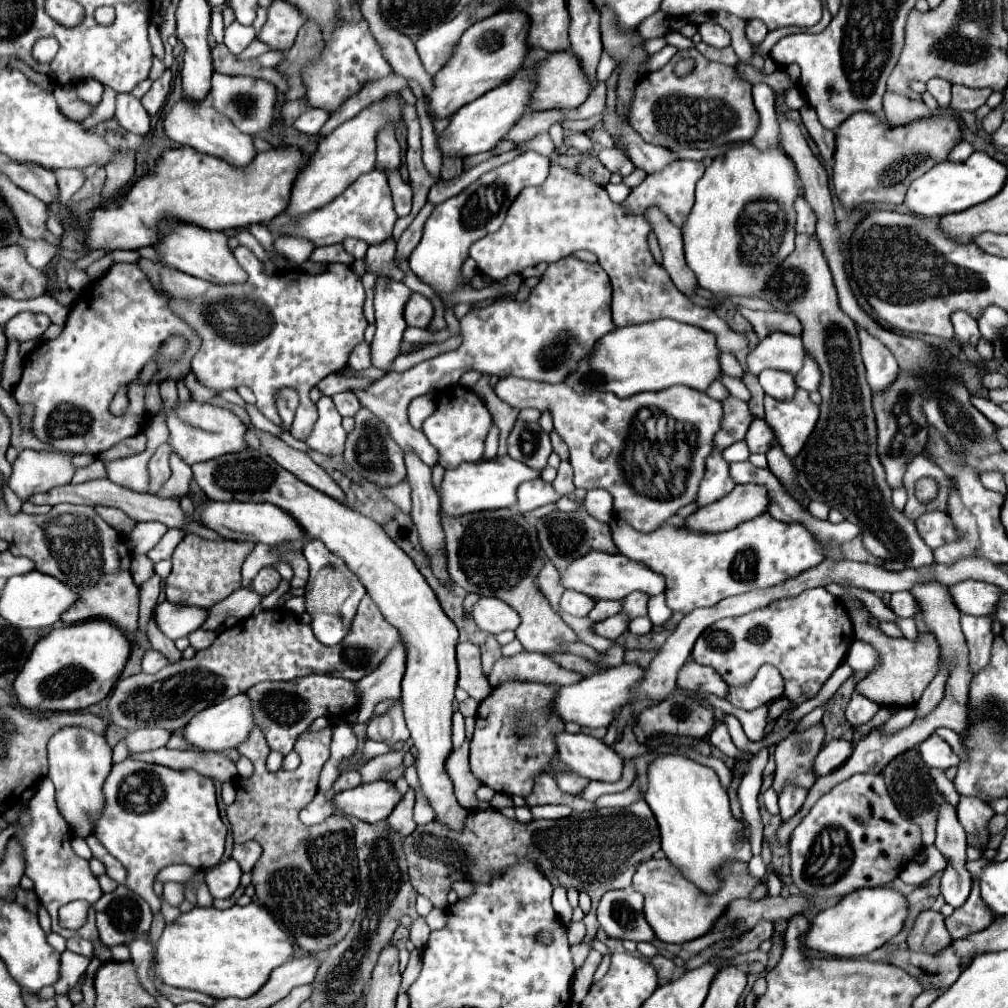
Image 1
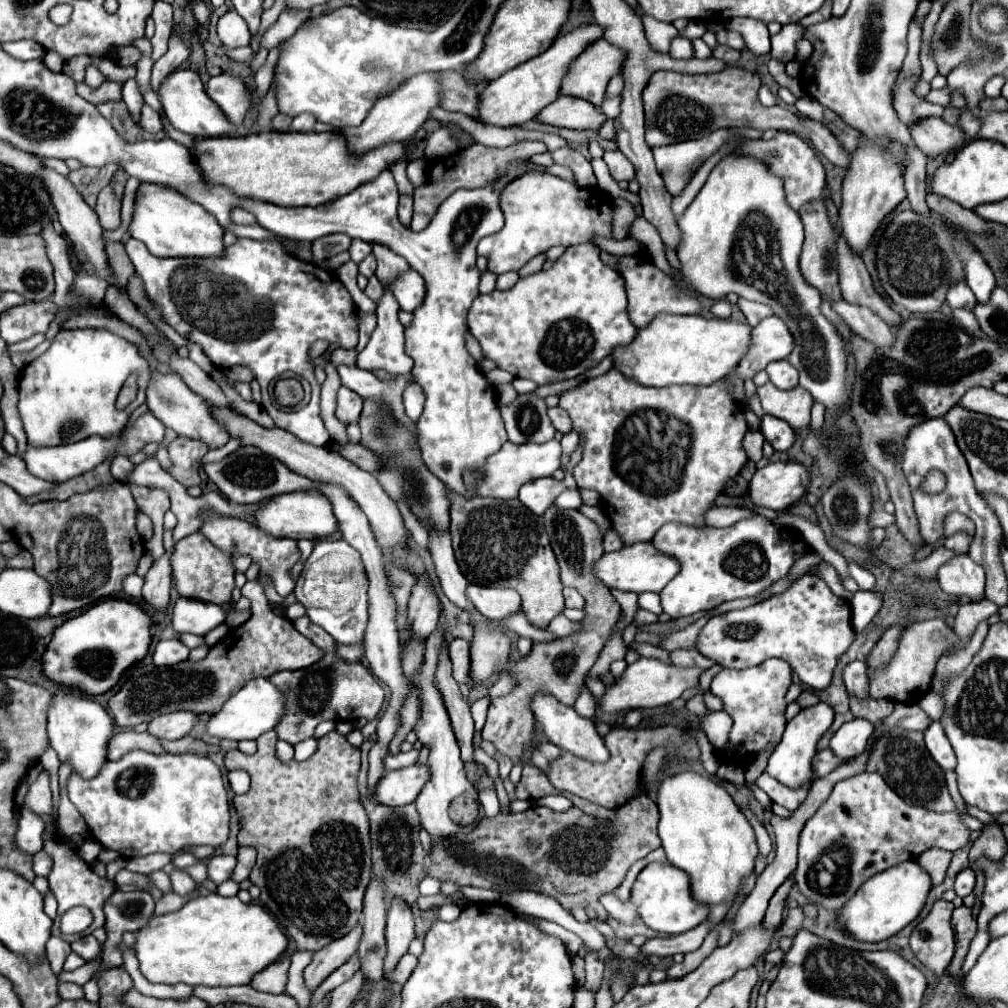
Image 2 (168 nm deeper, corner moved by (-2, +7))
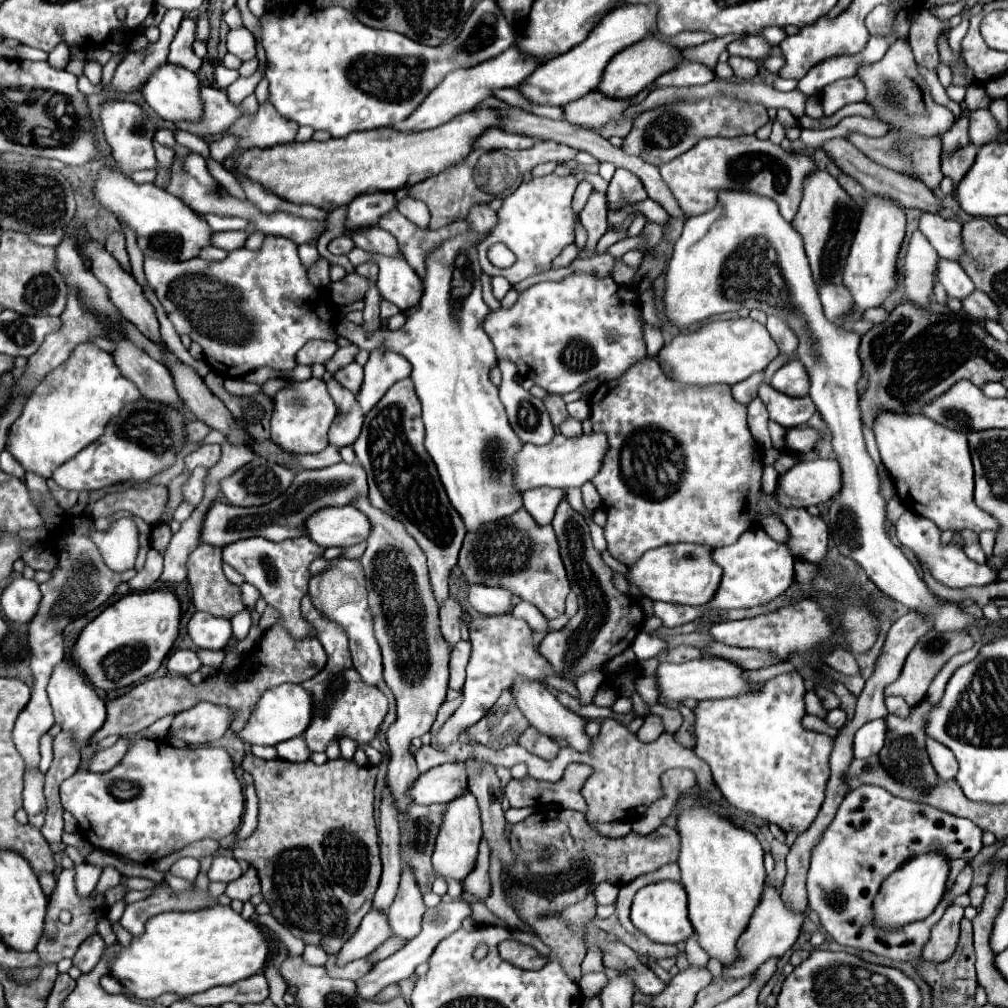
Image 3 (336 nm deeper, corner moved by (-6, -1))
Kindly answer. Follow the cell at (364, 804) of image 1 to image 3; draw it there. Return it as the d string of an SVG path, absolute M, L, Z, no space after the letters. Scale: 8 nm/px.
M441 764L423 772L407 790L413 804L447 804L467 788L465 764Z

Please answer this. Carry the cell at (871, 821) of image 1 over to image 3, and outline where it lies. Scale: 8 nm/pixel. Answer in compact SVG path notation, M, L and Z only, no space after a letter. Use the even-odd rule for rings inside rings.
M863 784L855 790L849 790L833 822L811 852L811 866L807 874L809 908L819 914L821 926L829 936L833 936L835 942L859 950L869 950L891 960L909 962L921 954L931 926L941 918L941 914L944 914L954 898L968 892L972 877L966 875L973 874L973 871L968 865L959 873L955 884L946 890L929 918L909 924L897 932L877 930L871 922L871 902L881 882L907 860L919 854L939 852L947 860L973 860L983 848L981 836L983 830L967 818L951 816L923 802L899 798L875 784ZM869 872L873 872L873 876L867 876Z

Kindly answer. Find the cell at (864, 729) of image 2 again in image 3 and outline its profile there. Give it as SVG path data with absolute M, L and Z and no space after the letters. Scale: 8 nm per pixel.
M871 720L865 726L861 726L853 740L853 756L855 758L869 758L879 754L885 742L885 722L883 720Z

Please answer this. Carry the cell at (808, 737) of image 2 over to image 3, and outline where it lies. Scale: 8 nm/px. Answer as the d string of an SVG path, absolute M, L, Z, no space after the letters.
M835 708L835 710L829 710L827 716L825 716L825 722L831 726L831 728L841 728L845 724L845 712L841 708Z

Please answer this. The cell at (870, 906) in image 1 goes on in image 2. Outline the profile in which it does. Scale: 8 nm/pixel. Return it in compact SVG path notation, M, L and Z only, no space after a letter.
M907 860L893 868L887 868L873 878L869 878L861 890L843 906L839 912L841 928L855 940L861 942L881 942L889 936L895 936L899 930L903 930L909 922L913 922L919 912L923 910L927 896L931 890L931 878L929 874L915 862Z

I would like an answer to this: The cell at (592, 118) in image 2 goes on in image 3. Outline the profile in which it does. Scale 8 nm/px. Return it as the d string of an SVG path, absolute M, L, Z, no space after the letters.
M589 92L583 98L563 106L565 120L577 126L601 130L607 122L619 122L623 110L629 108L627 100L613 100L601 92Z

